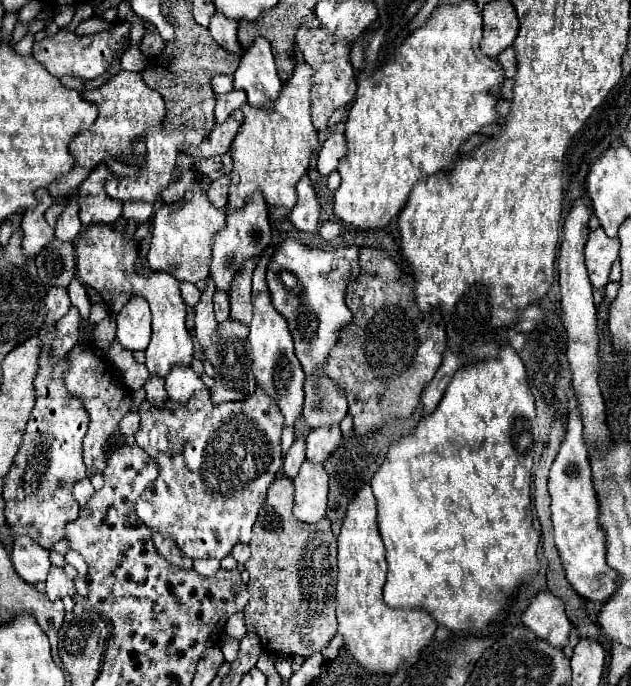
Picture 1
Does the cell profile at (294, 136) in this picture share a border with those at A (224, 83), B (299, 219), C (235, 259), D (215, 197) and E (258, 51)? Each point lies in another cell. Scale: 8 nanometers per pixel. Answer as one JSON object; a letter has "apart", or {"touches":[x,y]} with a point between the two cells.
{"A":"apart","B":{"touches":[296,196]},"C":{"touches":[248,199]},"D":{"touches":[227,189]},"E":{"touches":[271,104]}}

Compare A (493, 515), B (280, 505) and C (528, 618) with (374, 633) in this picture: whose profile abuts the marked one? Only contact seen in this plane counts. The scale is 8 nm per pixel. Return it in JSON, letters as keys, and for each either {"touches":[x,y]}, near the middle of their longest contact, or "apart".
{"A":{"touches":[384,555]},"B":{"touches":[335,594]},"C":"apart"}

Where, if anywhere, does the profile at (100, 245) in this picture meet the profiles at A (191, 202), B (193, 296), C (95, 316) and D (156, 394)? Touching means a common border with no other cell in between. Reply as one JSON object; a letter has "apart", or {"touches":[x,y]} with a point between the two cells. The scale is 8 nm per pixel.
{"A":{"touches":[167,273]},"B":{"touches":[181,294]},"C":{"touches":[107,306]},"D":{"touches":[158,375]}}

